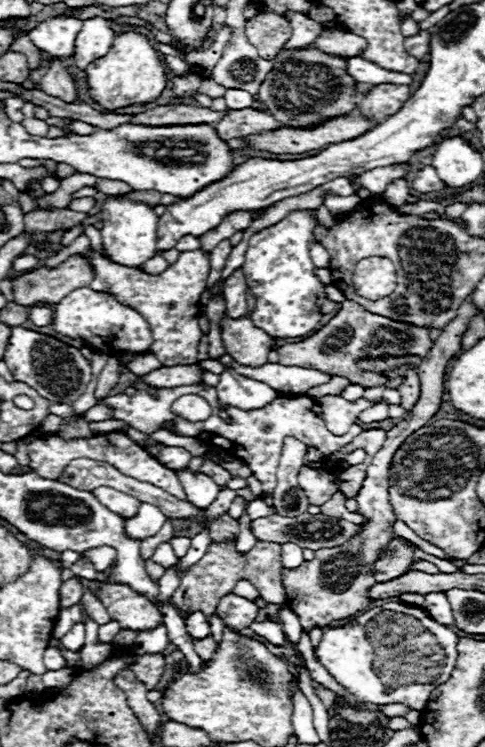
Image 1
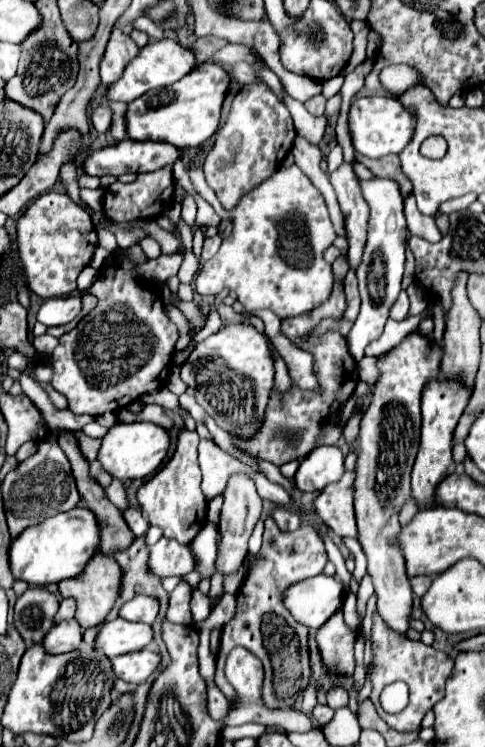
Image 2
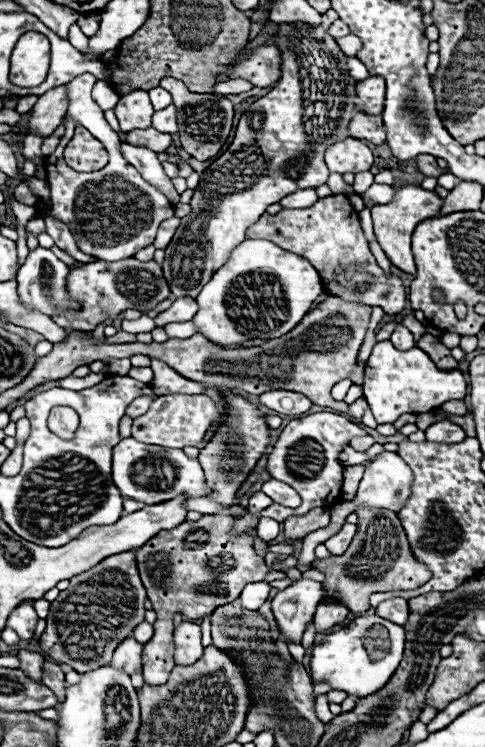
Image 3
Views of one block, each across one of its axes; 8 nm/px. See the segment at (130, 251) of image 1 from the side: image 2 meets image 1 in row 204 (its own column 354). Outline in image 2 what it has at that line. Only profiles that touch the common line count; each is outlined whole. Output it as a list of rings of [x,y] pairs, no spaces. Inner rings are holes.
[[[364,96],[354,100],[348,110],[348,130],[352,136],[352,146],[358,154],[368,158],[398,154],[412,138],[414,124],[414,116],[406,108],[402,108],[396,96]]]

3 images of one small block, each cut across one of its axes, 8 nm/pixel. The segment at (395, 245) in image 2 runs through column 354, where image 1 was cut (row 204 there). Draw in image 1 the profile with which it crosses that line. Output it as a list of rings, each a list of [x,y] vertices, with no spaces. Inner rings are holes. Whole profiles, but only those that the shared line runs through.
[[[326,192],[324,194],[324,200],[322,204],[330,210],[330,214],[336,218],[336,216],[344,216],[344,214],[350,214],[356,210],[358,206],[358,196],[338,196],[334,192]]]

